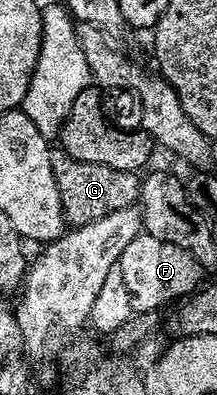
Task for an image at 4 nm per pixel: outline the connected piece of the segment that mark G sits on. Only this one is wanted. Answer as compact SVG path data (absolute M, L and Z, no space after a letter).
M61 150L51 151L50 161L67 225L87 224L96 218L104 218L104 214L112 214L112 210L124 210L139 203L142 180L138 172L116 170L96 162L80 162Z

